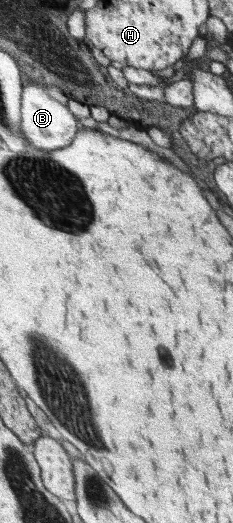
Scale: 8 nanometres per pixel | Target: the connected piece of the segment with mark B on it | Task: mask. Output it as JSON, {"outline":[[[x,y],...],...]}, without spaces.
{"outline":[[[29,82],[22,93],[22,130],[30,146],[40,150],[58,150],[66,148],[75,140],[78,130],[77,116],[69,104],[62,104],[52,98],[40,83]]]}

